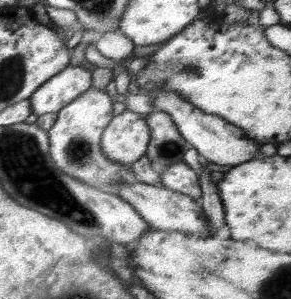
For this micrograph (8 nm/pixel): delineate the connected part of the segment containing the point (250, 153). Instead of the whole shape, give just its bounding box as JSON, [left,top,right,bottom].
[151,87,262,167]

